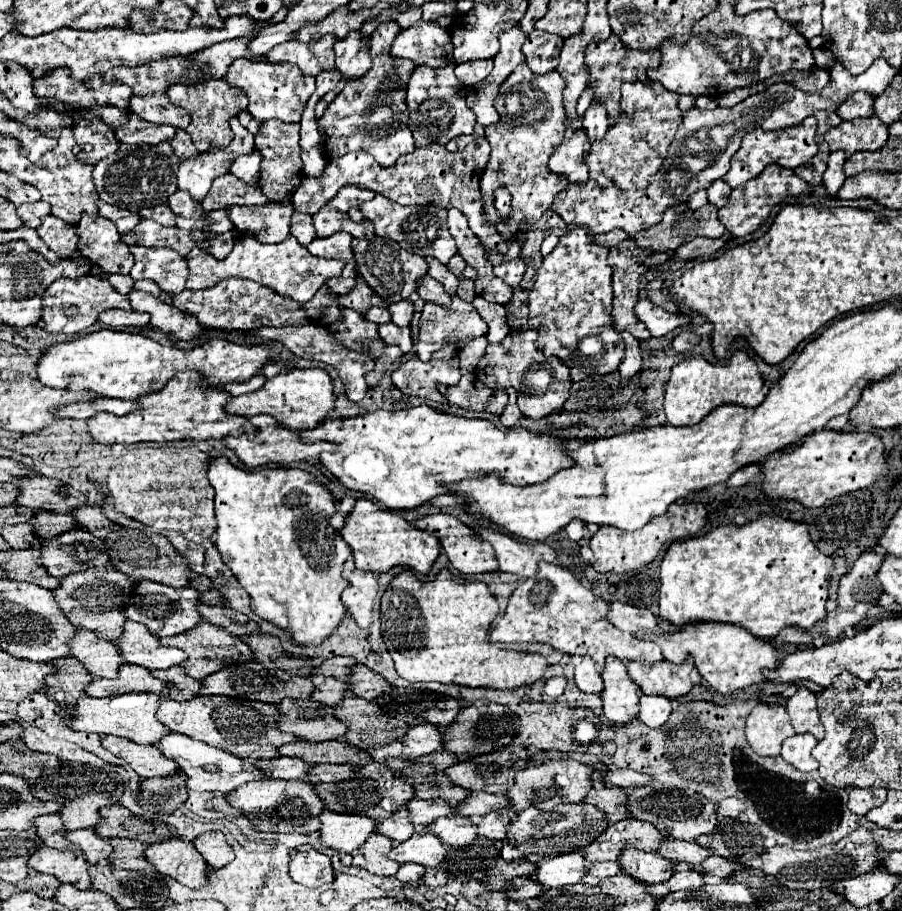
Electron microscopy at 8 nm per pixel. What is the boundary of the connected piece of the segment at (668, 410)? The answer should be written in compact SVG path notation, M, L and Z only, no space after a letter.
M737 349L729 361L725 363L709 363L703 357L689 357L679 361L665 389L665 415L669 425L685 427L699 423L705 415L709 415L715 407L725 403L737 403L745 407L757 407L765 399L765 381L753 361L753 357L745 349Z

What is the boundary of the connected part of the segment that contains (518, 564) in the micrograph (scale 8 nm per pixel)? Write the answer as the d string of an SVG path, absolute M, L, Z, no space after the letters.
M483 527L475 535L493 545L499 571L515 573L519 577L533 577L539 561L555 561L555 551L541 541L515 541L507 533L499 533L491 527Z

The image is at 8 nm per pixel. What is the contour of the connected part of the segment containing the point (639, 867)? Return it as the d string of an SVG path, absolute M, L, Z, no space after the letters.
M627 849L621 859L617 861L625 873L635 877L637 881L645 881L649 885L663 883L675 873L675 865L671 861L665 861L661 855Z

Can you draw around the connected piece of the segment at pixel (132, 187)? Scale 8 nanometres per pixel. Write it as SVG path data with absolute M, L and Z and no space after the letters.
M167 141L159 145L121 145L117 153L101 159L93 169L93 183L103 201L139 211L145 205L161 205L171 193L177 191L175 175L179 157L173 153Z

